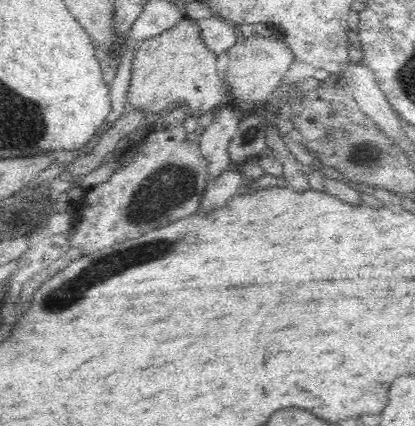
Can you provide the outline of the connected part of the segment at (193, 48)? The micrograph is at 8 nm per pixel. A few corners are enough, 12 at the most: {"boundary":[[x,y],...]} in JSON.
{"boundary":[[184,16],[135,52],[128,109],[228,104],[217,56]]}

